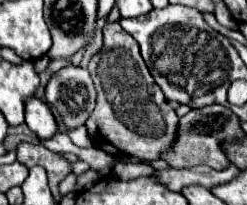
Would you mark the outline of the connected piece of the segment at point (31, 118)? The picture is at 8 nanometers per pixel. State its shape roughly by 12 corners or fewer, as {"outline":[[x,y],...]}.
{"outline":[[24,101],[26,125],[42,139],[56,133],[46,101]]}

